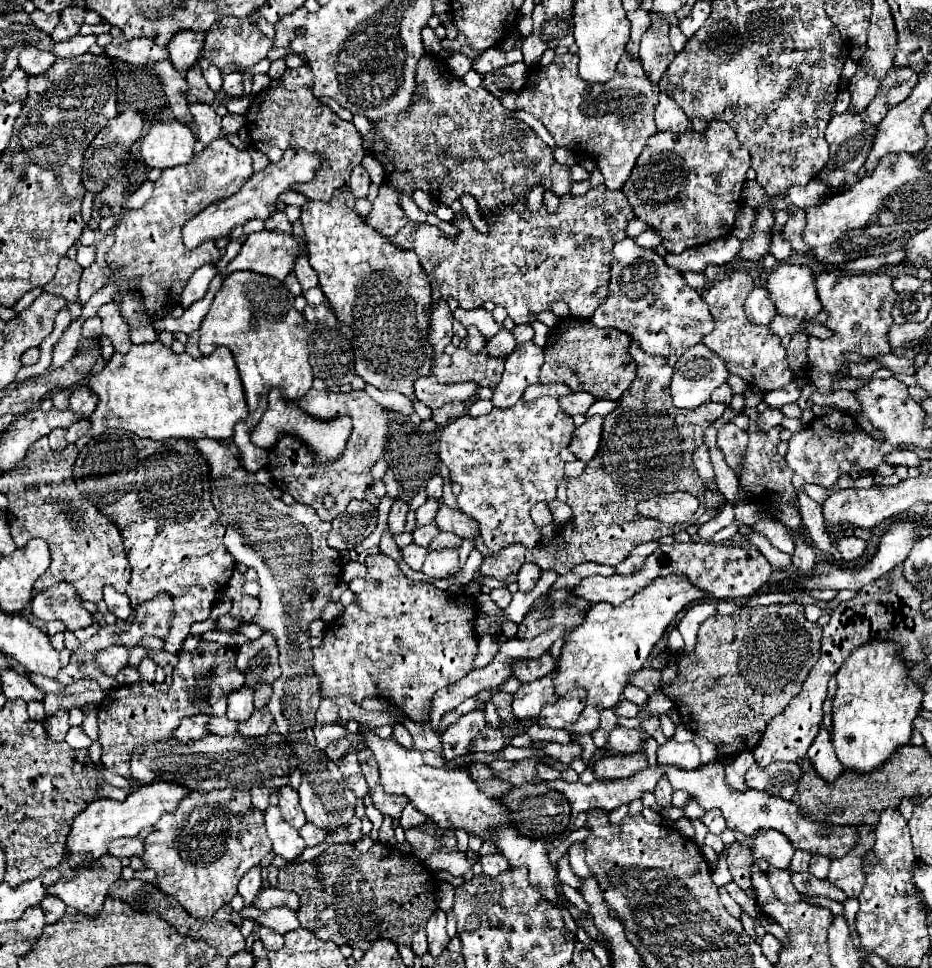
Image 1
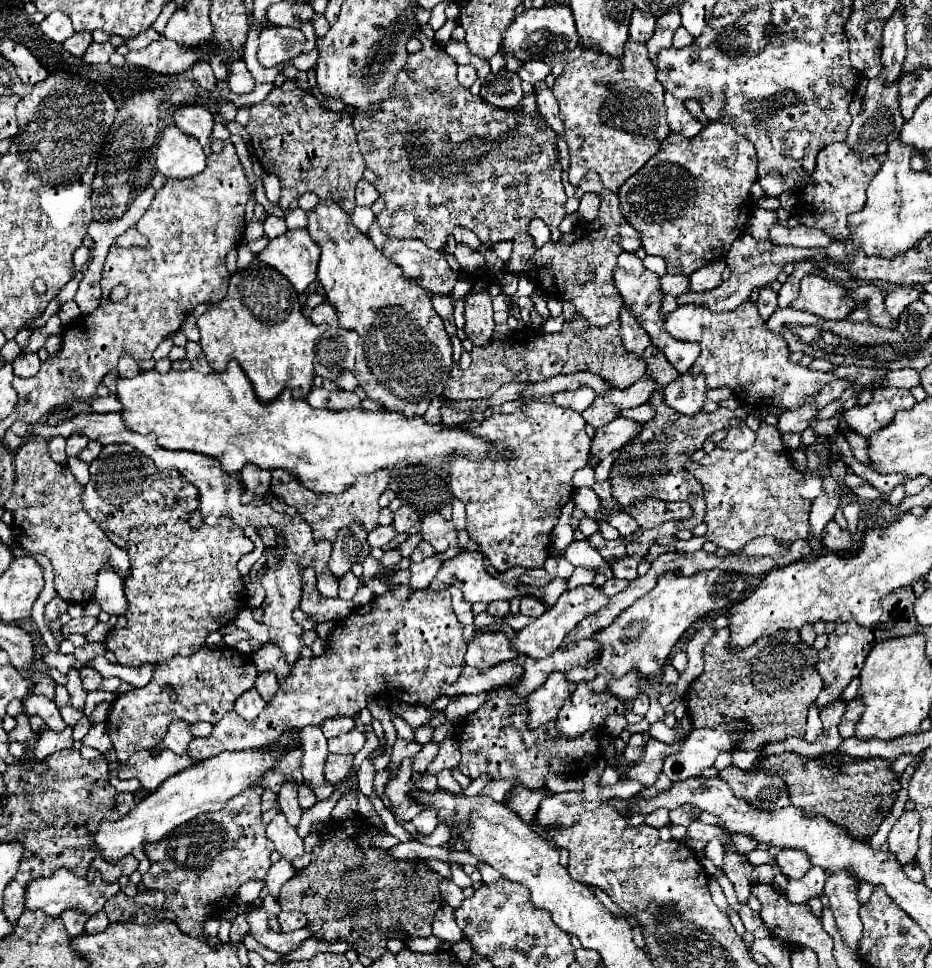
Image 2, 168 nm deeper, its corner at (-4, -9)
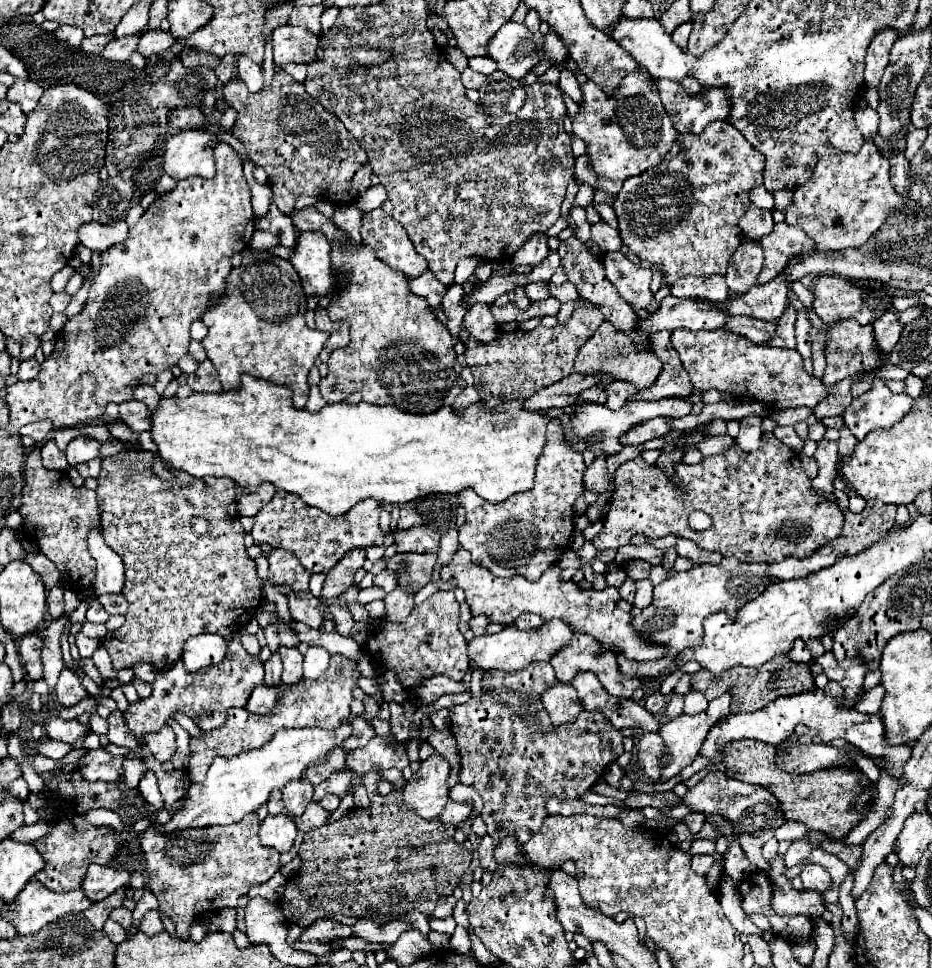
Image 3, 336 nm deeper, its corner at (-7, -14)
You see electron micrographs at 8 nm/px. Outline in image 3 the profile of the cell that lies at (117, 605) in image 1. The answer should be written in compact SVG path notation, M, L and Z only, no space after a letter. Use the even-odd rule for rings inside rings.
M99 528L91 530L89 534L89 552L97 560L97 578L93 584L95 596L121 594L125 582L123 560L105 544Z

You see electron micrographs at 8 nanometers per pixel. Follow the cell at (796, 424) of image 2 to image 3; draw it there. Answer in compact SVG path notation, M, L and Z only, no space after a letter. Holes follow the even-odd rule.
M845 378L841 382L837 382L835 390L825 398L821 400L821 404L817 404L813 408L813 416L821 422L823 418L827 416L841 416L845 412L845 408L851 404L851 384L853 380L851 378Z

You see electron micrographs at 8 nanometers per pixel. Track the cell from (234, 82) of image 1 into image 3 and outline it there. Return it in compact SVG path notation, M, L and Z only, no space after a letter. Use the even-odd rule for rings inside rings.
M239 56L239 78L241 82L249 88L249 92L257 92L263 88L263 76L261 76L261 66L255 64L253 60L245 58L245 56Z

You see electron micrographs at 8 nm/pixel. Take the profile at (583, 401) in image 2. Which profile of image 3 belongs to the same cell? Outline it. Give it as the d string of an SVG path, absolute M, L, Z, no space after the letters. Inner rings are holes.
M587 388L583 394L577 396L577 400L589 400L589 402L597 402L597 404L605 404L607 394L601 388Z

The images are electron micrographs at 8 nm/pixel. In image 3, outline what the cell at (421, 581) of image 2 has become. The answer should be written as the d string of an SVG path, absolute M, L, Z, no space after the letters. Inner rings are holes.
M399 586L393 592L389 592L383 600L387 604L385 618L397 620L397 622L405 622L411 608L415 606L415 594L409 592L409 588L399 588Z

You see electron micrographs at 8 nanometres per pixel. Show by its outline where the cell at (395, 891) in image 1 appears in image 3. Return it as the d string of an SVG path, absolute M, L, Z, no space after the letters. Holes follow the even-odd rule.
M377 772L363 774L361 778L361 784L367 788L371 798L371 812L355 808L351 814L343 816L337 822L305 832L303 844L299 846L299 858L303 866L287 880L285 894L281 898L281 910L289 924L309 926L313 920L331 914L365 918L377 924L383 924L385 918L401 916L409 910L419 910L425 916L431 916L439 898L451 894L453 888L461 882L459 878L471 864L471 852L453 840L455 826L441 824L437 818L429 822L407 810L399 792L379 796L375 792L377 782Z

